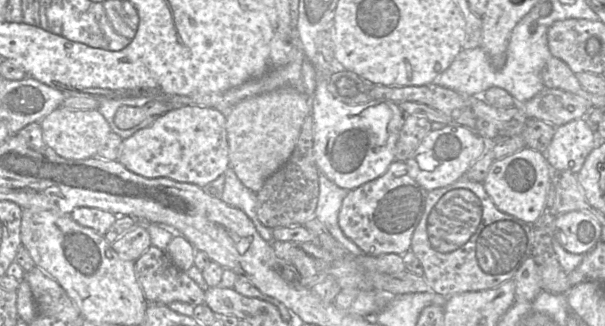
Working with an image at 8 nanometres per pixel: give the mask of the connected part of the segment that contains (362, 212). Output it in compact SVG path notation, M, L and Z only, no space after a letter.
M394 161L380 177L351 190L344 198L338 223L343 233L367 255L403 255L410 251L412 234L424 212L427 190L407 172L404 161Z

